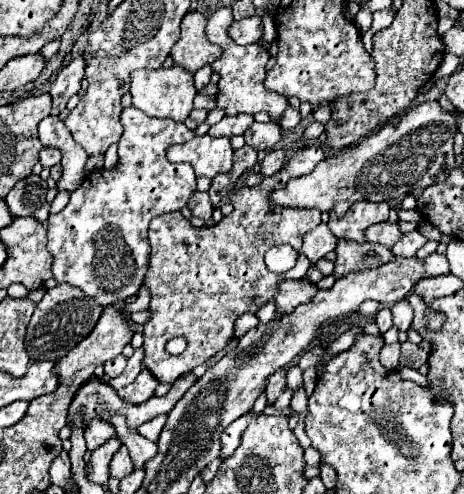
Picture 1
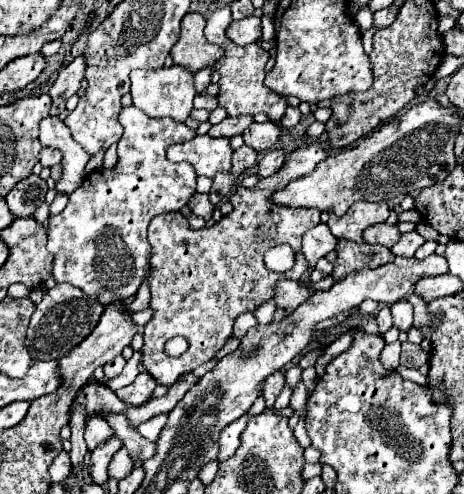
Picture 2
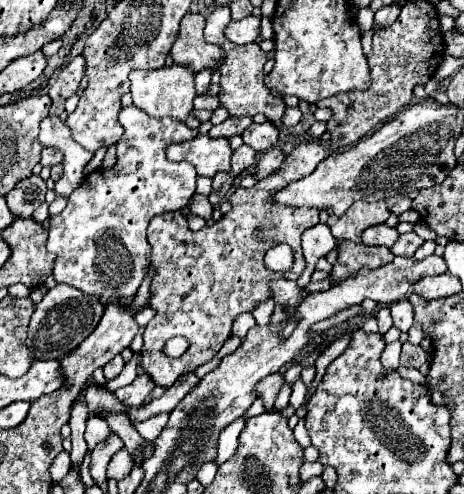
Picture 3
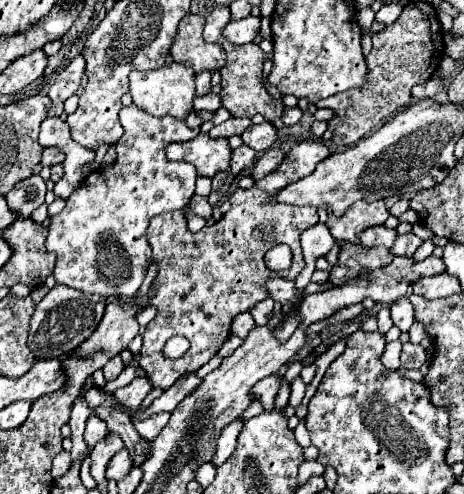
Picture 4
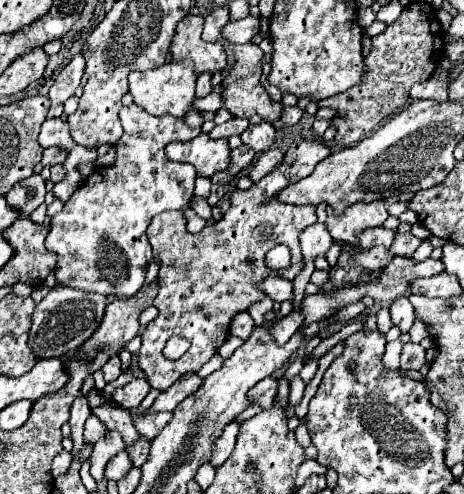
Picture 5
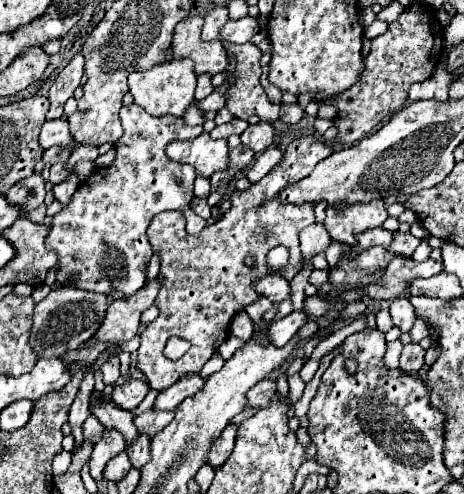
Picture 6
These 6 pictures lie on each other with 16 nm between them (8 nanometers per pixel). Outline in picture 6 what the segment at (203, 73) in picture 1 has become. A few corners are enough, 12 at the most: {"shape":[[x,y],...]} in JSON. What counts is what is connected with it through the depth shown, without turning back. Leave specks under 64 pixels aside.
{"shape":[[208,74],[198,76],[194,100],[200,102],[214,92]]}

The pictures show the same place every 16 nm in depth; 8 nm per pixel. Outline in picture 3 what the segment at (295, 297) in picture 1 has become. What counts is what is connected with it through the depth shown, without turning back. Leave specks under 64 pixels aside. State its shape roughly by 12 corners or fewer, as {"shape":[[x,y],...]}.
{"shape":[[284,278],[270,282],[274,302],[290,312],[308,294]]}

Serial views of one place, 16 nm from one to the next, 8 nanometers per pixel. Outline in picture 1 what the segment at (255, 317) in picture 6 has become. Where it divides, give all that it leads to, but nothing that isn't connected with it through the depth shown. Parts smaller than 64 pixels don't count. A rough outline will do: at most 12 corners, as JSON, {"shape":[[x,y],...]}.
{"shape":[[274,301],[264,304],[255,313],[260,323],[273,320],[276,311]]}

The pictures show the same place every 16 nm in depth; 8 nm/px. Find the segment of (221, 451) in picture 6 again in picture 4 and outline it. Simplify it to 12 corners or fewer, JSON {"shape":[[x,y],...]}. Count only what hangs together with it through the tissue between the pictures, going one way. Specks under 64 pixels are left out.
{"shape":[[234,420],[216,440],[214,466],[224,464],[236,448],[242,420]]}

